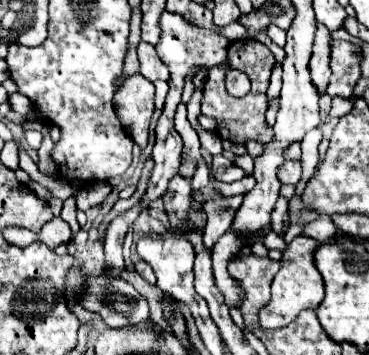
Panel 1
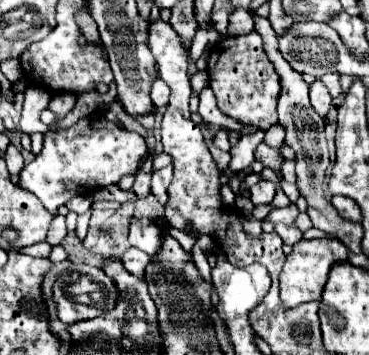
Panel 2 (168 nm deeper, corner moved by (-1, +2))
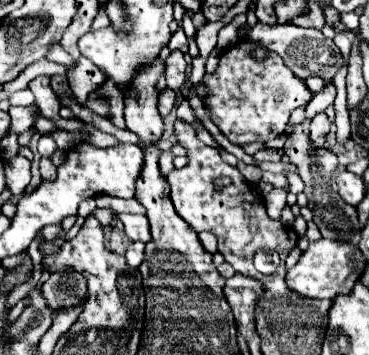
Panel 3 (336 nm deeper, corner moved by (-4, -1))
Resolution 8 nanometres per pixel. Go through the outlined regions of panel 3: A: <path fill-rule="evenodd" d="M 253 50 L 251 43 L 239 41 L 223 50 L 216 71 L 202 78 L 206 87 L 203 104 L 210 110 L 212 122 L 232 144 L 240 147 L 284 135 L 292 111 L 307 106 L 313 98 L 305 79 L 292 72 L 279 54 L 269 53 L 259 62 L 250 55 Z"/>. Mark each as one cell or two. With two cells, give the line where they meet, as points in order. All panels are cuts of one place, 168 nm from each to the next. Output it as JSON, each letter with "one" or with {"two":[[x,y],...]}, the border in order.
{"A":"one"}

